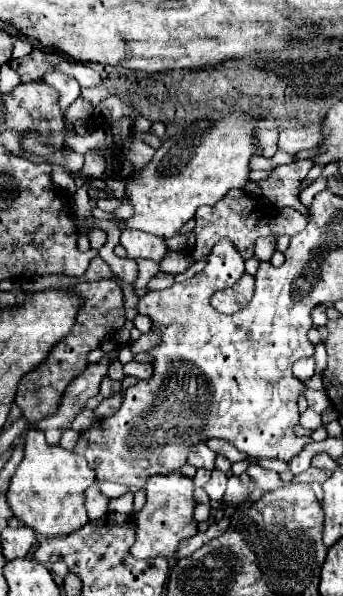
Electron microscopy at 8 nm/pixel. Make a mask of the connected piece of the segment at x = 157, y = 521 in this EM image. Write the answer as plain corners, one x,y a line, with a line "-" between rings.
171,471
167,475
153,475
147,479
147,489
145,497
147,503
145,507
135,515
135,531
137,531
137,541
135,541
135,557
137,559
147,559
147,557
173,557
177,551
177,545
181,539
193,537
197,533
197,523
193,521
193,481
181,471

